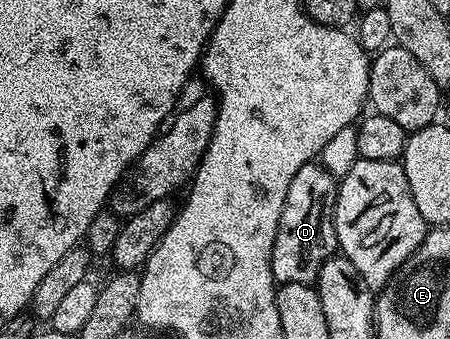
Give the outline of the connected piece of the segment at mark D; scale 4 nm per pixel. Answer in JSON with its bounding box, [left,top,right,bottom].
[271,164,339,285]

